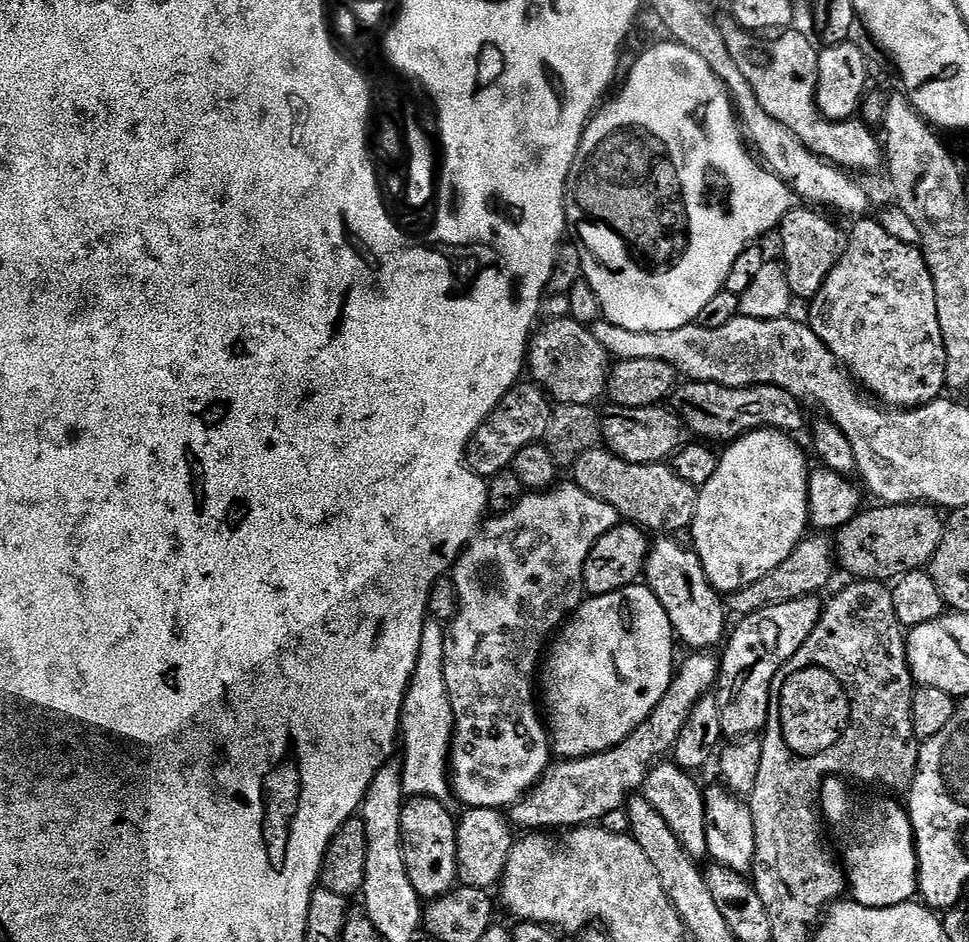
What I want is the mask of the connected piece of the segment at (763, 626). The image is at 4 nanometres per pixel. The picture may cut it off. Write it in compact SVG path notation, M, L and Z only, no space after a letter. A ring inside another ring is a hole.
M803 596L794 602L782 602L782 606L766 606L766 610L758 610L754 614L743 617L739 621L740 624L736 629L731 629L730 635L727 637L726 643L723 645L722 651L724 656L719 657L720 662L720 679L718 681L718 691L715 693L717 705L721 712L721 730L723 735L728 738L752 738L757 734L763 733L764 728L768 725L768 707L770 706L770 690L774 678L780 672L782 666L786 666L786 662L790 662L790 658L794 658L794 654L798 654L798 650L802 650L802 646L806 642L806 638L810 638L810 634L814 630L814 626L818 626L820 621L820 613L822 611L822 604L816 596Z

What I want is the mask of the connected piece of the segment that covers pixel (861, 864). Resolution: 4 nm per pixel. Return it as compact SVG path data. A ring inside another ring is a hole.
M884 800L876 804L856 824L856 840L848 844L848 849L842 856L842 864L846 869L846 884L850 889L851 899L862 906L871 908L889 908L899 904L909 903L917 895L916 882L916 839L912 833L912 823L907 811L900 808L892 800Z

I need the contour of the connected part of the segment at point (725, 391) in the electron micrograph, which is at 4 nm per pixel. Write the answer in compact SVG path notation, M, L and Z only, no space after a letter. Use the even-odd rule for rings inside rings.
M684 382L672 392L670 407L680 417L685 429L704 442L731 442L747 432L757 432L759 428L774 428L789 434L797 434L804 428L801 401L794 394L769 384L756 384L752 388L727 388L721 384Z

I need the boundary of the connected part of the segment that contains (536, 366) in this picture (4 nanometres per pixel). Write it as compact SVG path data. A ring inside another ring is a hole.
M569 316L558 318L554 322L537 329L529 339L528 355L526 357L528 372L532 374L531 379L540 385L549 397L557 405L562 404L591 404L597 403L596 399L607 387L607 377L610 371L610 357L600 342L591 334L591 329L580 324Z

